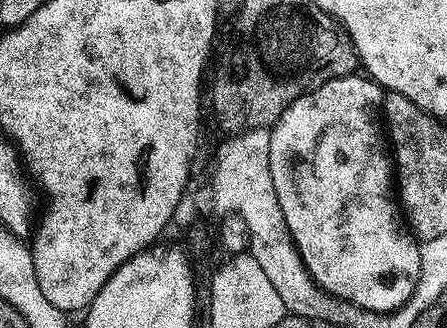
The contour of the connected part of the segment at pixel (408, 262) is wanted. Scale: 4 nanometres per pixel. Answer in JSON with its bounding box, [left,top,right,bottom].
[268,74,420,312]

